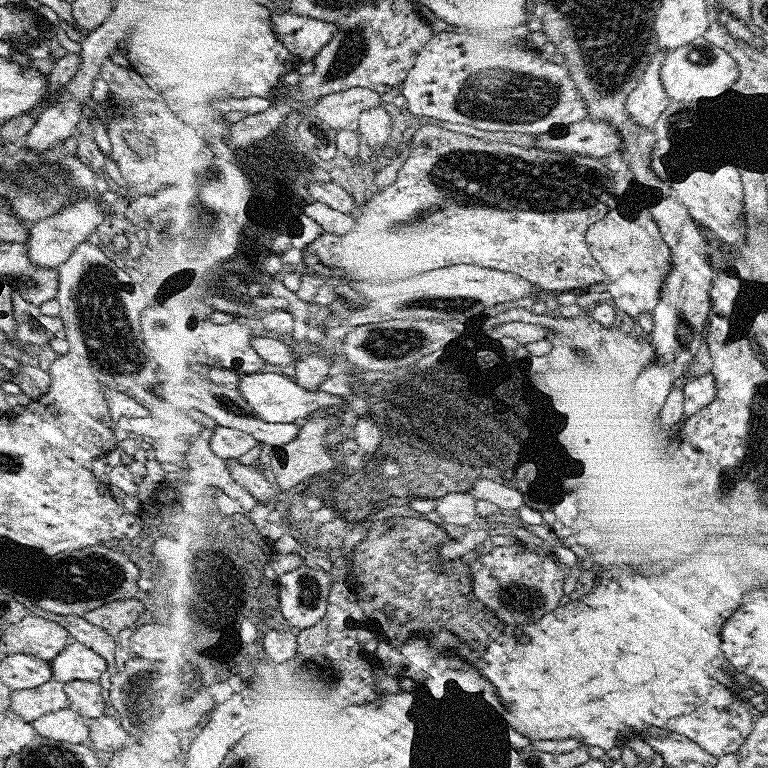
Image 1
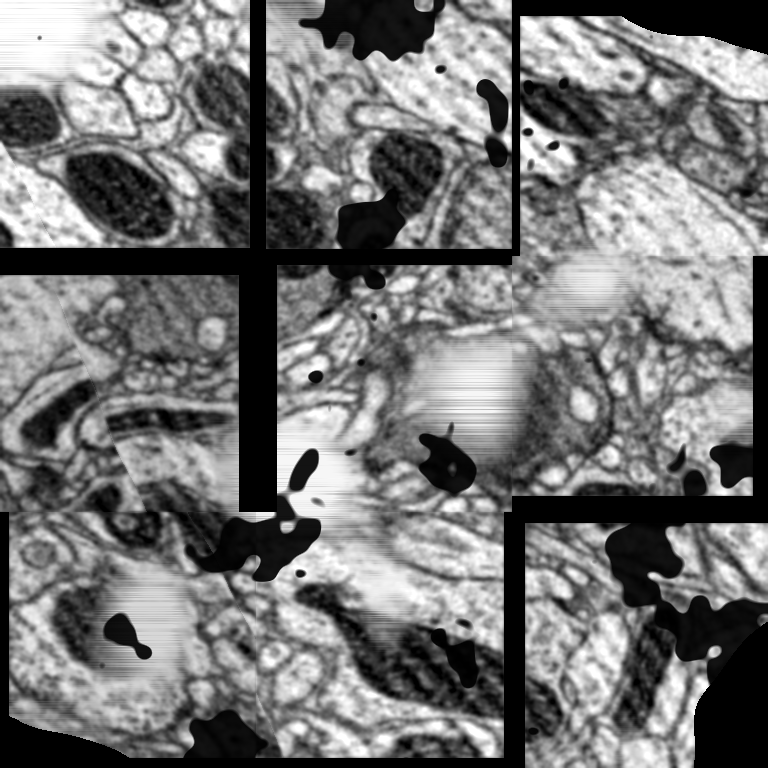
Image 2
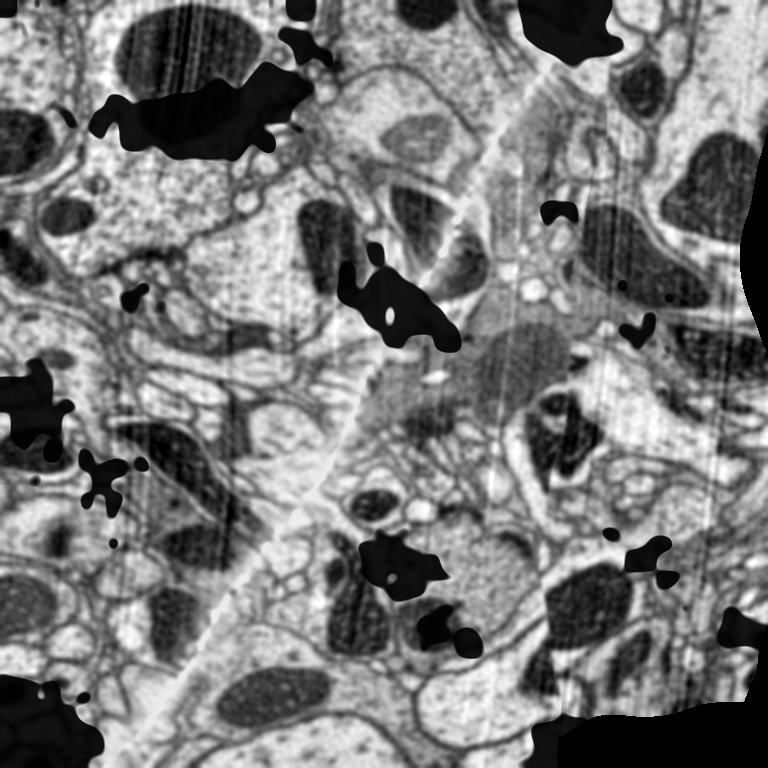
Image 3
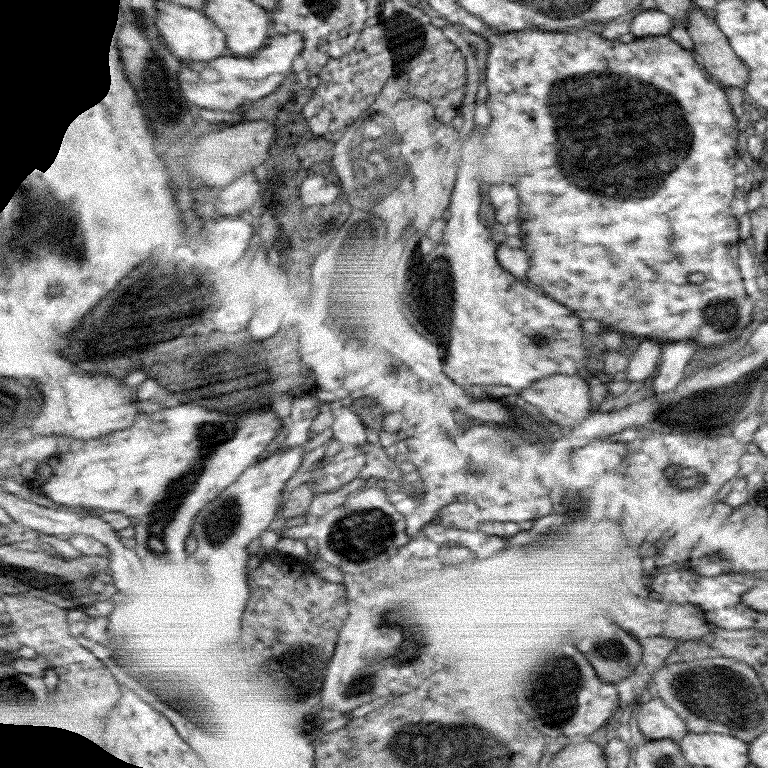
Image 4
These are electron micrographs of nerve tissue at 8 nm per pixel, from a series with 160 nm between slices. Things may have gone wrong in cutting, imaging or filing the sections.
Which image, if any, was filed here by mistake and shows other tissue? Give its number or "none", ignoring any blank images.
none

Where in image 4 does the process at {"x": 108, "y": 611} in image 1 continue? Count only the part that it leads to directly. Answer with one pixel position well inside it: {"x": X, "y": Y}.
{"x": 614, "y": 653}

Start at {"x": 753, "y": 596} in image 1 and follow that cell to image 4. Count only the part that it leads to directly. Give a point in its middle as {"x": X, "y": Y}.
{"x": 156, "y": 473}

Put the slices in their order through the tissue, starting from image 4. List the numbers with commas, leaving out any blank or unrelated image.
4, 3, 2, 1

